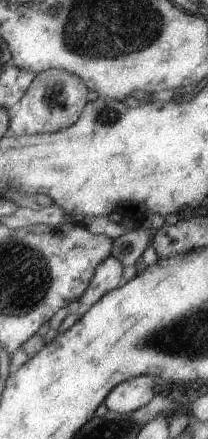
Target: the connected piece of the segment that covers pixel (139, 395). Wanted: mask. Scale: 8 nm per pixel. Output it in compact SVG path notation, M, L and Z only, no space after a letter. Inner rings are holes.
M148 375L121 382L108 393L104 404L110 411L134 412L154 398L154 384L154 378Z

